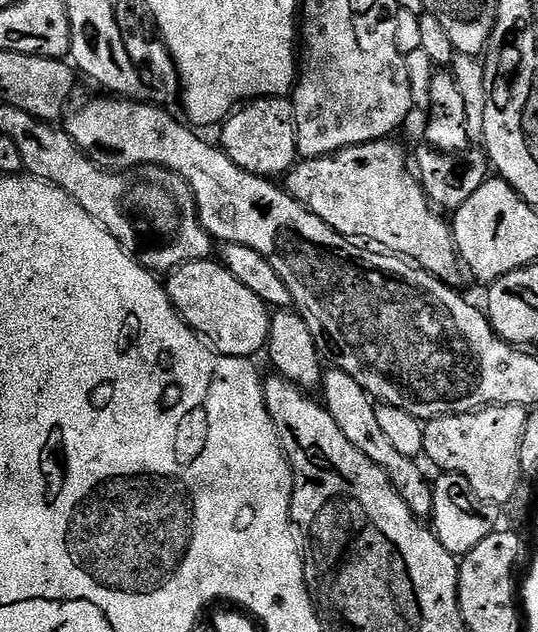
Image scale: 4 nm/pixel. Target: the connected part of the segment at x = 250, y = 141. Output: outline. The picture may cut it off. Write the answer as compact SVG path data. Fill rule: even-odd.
M259 97L229 114L220 126L220 148L240 169L266 179L281 179L297 164L297 124L292 100Z

